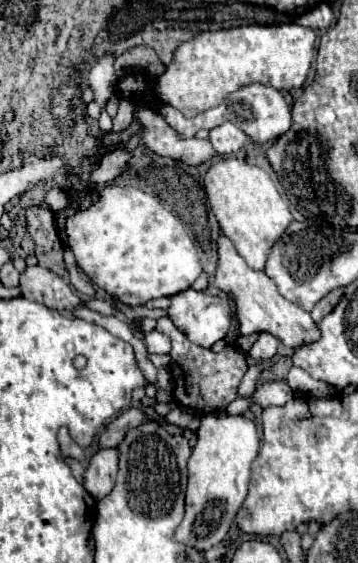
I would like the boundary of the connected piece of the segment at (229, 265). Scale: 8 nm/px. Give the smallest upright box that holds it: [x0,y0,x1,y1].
[213,235,321,349]

